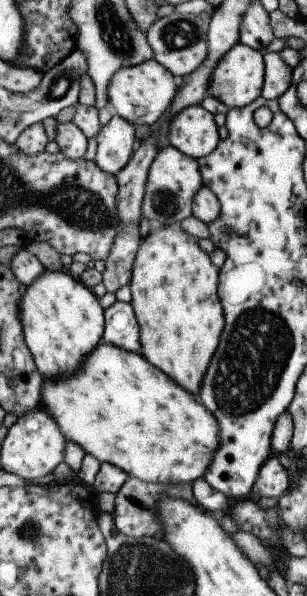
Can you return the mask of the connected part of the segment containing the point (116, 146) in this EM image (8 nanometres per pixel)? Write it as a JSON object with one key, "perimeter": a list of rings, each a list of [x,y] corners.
{"perimeter":[[[115,114],[101,127],[96,138],[94,164],[104,174],[116,176],[133,154],[135,126]]]}

